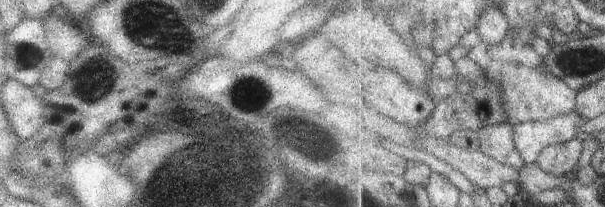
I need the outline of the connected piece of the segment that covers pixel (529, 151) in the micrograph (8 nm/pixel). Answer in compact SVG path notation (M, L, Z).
M573 110L571 114L545 121L527 121L514 124L515 146L527 165L536 163L539 154L547 146L555 146L575 139L577 132L581 132L578 128L583 127L586 122L587 118L579 116L577 110Z

